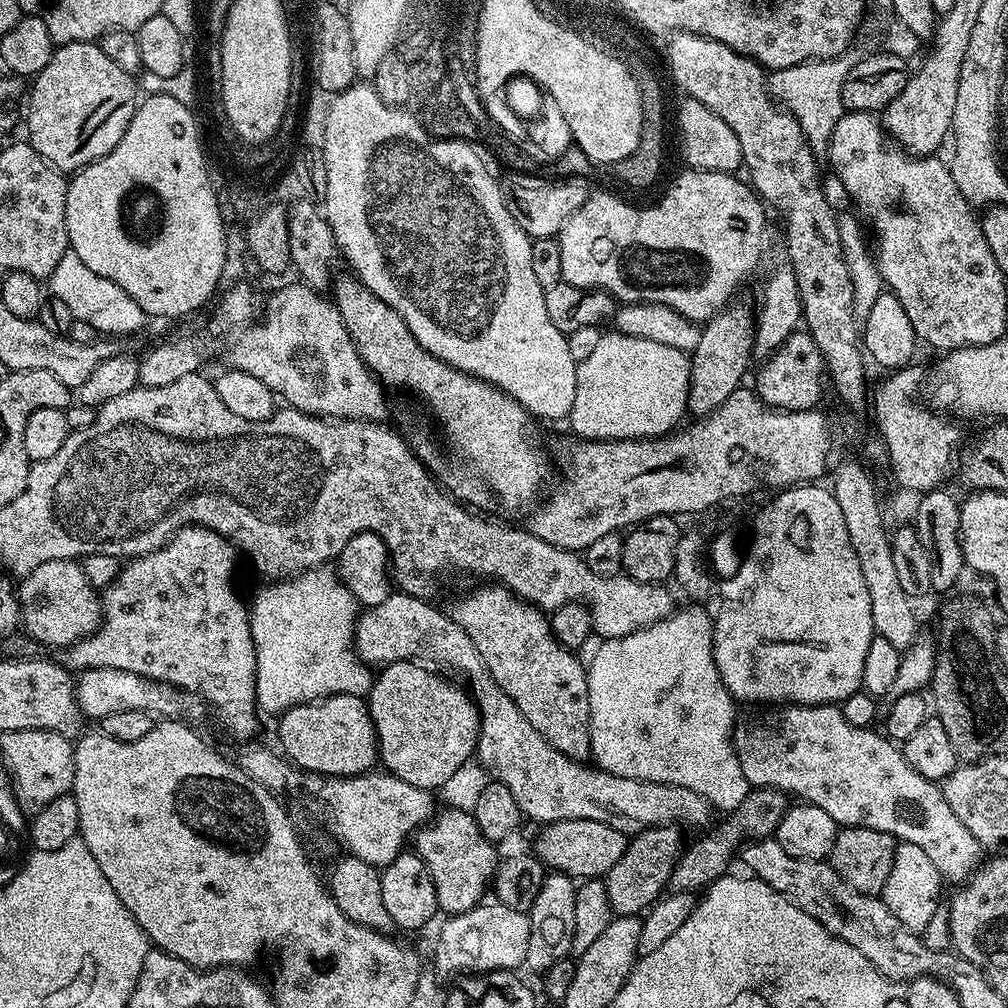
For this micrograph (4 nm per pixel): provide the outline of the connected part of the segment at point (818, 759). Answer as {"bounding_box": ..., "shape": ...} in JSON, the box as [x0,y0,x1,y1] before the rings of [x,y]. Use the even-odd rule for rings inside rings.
{"bounding_box":[732,704,982,882],"shape":[[[782,704],[749,712],[752,712],[749,716],[741,715],[737,719],[732,745],[736,748],[742,774],[746,774],[753,789],[774,788],[797,801],[818,806],[826,810],[838,826],[882,830],[895,836],[897,841],[922,846],[945,881],[964,882],[976,871],[982,860],[978,838],[974,838],[974,834],[962,826],[954,810],[950,810],[943,787],[937,781],[922,778],[887,735],[880,733],[879,736],[871,727],[851,725],[843,717],[842,708],[834,704]],[[956,839],[965,840],[964,852],[968,860],[956,849]]]}

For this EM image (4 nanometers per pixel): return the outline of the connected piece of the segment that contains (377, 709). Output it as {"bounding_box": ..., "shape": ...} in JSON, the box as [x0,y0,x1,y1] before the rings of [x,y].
{"bounding_box":[366,660,480,790],"shape":[[[399,660],[383,665],[373,679],[366,703],[376,727],[379,763],[402,782],[410,782],[410,786],[437,790],[473,759],[476,739],[480,736],[480,711],[463,687],[460,689],[458,685],[427,672],[423,666],[423,663],[414,660]]]}

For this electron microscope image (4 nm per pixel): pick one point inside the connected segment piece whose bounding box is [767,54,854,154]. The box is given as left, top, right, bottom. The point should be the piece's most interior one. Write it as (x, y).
(811, 92)

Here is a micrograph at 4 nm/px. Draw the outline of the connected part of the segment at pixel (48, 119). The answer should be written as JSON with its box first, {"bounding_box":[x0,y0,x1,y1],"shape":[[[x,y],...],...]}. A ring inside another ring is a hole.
{"bounding_box":[26,40,138,174],"shape":[[[87,40],[59,45],[53,51],[50,62],[46,62],[31,84],[26,140],[45,162],[61,174],[75,174],[98,158],[110,154],[110,150],[118,146],[122,134],[126,134],[126,126],[130,126],[130,118],[135,114],[138,103],[138,84],[134,77],[126,74],[126,70],[121,70],[115,62],[110,62],[110,58],[102,54],[99,43]]]}

